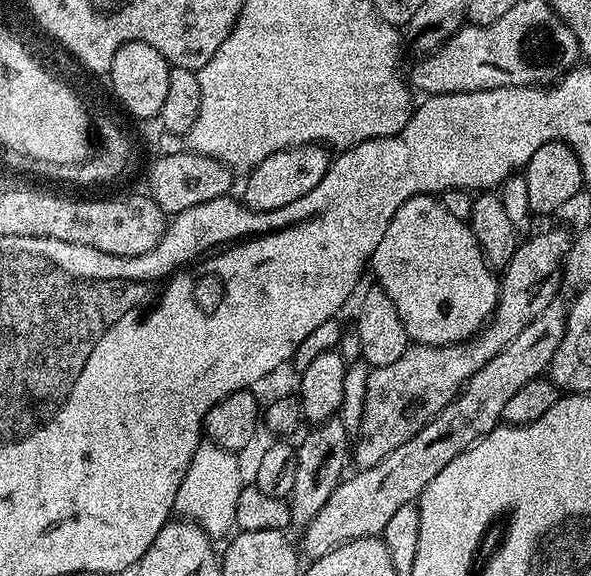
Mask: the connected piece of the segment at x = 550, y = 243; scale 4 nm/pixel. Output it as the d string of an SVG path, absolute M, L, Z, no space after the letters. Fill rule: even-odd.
M542 231L539 235L531 234L530 240L519 242L516 253L512 253L512 261L504 268L500 275L498 288L498 304L494 306L492 318L483 326L482 330L462 343L449 343L446 347L424 347L410 345L402 357L397 358L392 365L383 368L373 368L368 377L367 392L364 396L363 421L356 434L356 442L352 447L352 459L358 462L359 468L374 467L392 449L404 445L424 425L428 425L443 409L456 398L459 391L473 375L481 369L496 353L500 353L530 324L534 318L548 306L559 294L558 286L564 283L564 264L566 253L570 250L571 236L562 231Z

